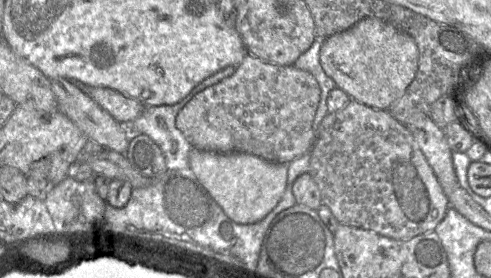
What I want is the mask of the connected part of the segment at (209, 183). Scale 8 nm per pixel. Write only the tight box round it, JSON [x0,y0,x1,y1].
[189,147,288,224]

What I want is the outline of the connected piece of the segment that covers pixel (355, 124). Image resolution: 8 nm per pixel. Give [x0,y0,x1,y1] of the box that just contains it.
[308,99,450,240]

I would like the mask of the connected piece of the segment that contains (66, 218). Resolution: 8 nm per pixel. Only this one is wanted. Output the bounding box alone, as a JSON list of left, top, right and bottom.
[41,175,106,232]

